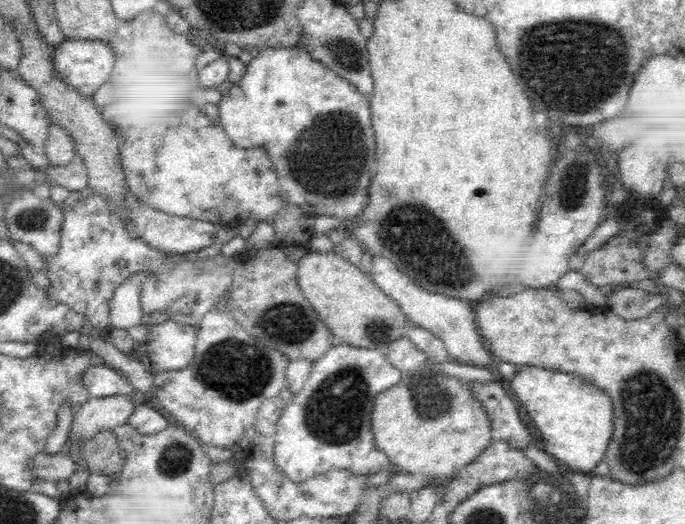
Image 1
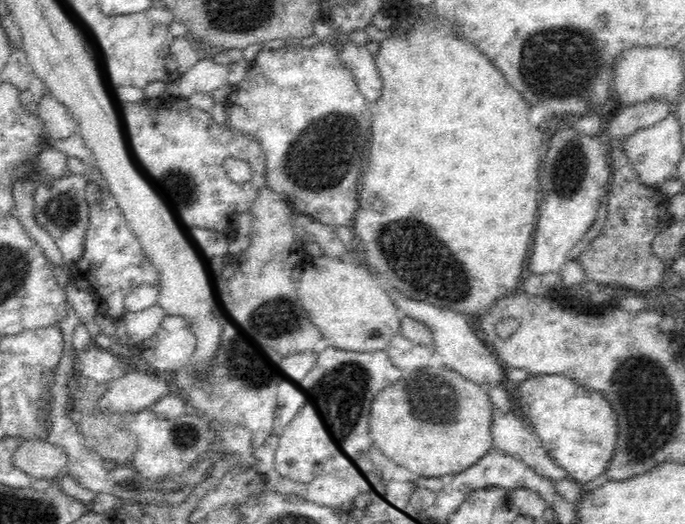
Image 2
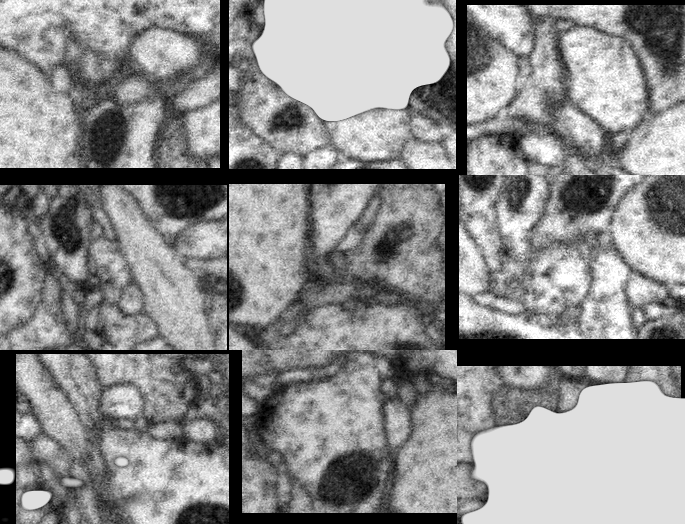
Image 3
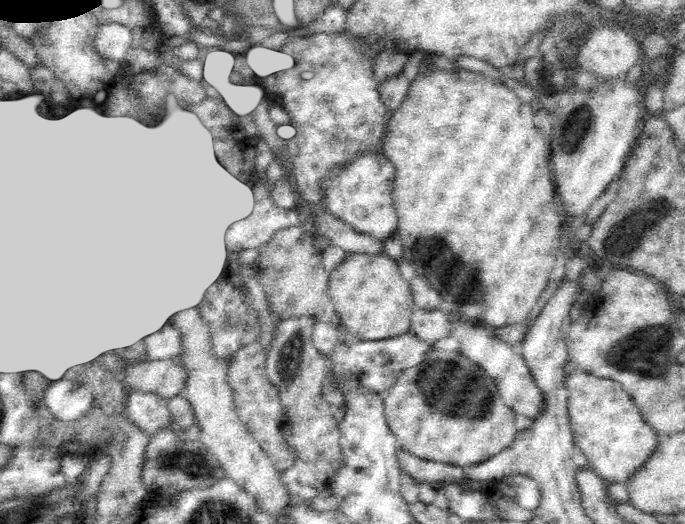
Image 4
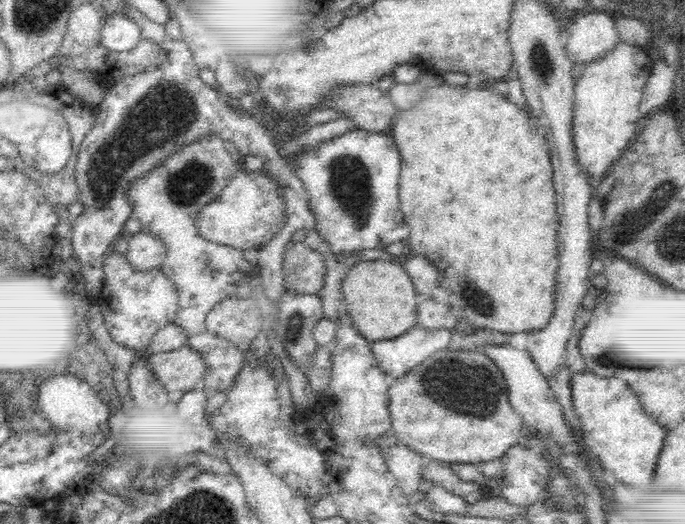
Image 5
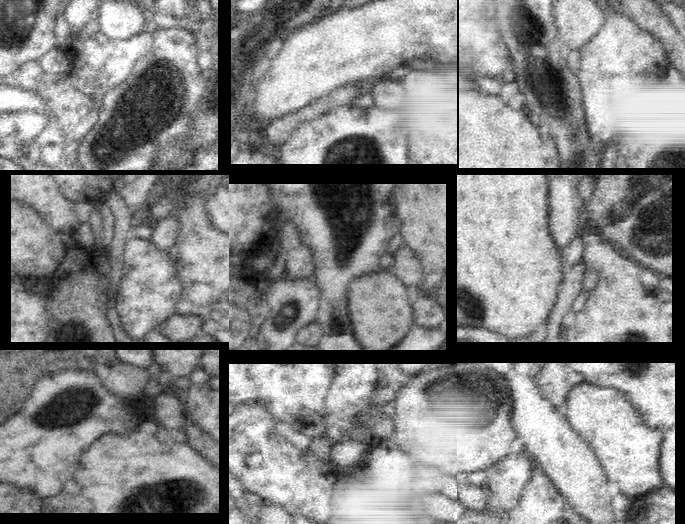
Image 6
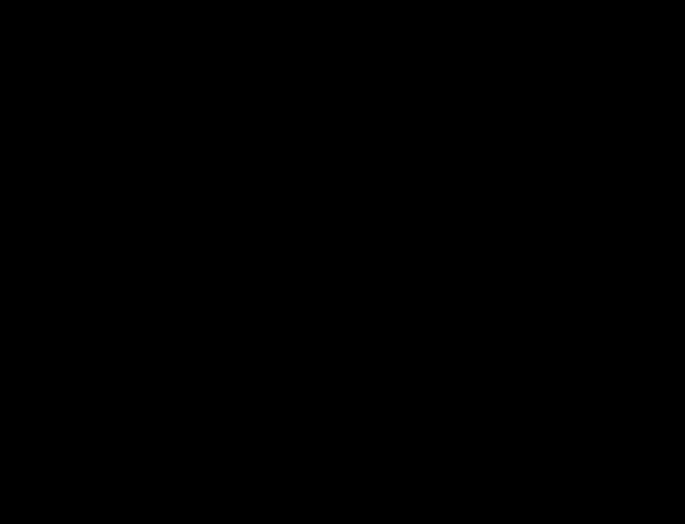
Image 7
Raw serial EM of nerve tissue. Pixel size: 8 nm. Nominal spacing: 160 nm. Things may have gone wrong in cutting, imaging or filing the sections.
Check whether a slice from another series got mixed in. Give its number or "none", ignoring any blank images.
none

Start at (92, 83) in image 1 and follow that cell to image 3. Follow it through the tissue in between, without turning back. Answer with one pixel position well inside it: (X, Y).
(122, 401)

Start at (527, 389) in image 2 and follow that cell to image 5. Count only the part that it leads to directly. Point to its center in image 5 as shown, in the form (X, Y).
(630, 443)

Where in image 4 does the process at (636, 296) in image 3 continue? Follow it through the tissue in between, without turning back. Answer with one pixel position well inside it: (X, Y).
(425, 471)

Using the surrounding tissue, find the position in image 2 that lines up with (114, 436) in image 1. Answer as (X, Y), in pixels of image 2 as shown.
(122, 431)

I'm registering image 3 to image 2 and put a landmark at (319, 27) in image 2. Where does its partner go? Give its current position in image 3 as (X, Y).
(337, 361)

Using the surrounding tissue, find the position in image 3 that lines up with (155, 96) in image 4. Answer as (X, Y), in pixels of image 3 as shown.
(170, 450)

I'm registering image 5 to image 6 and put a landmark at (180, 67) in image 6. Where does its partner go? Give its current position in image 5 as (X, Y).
(191, 72)

